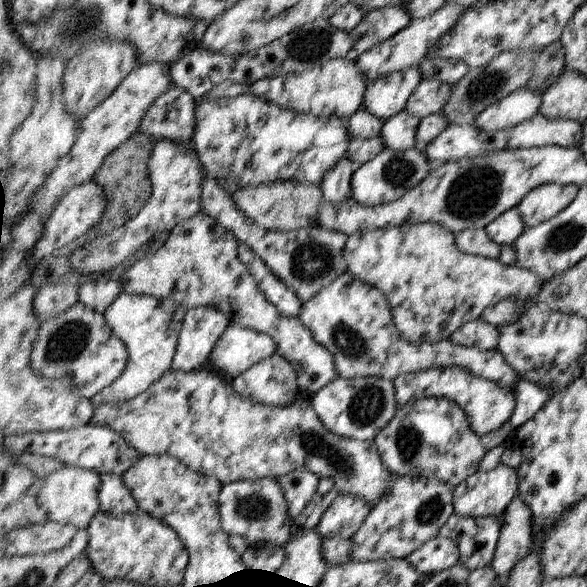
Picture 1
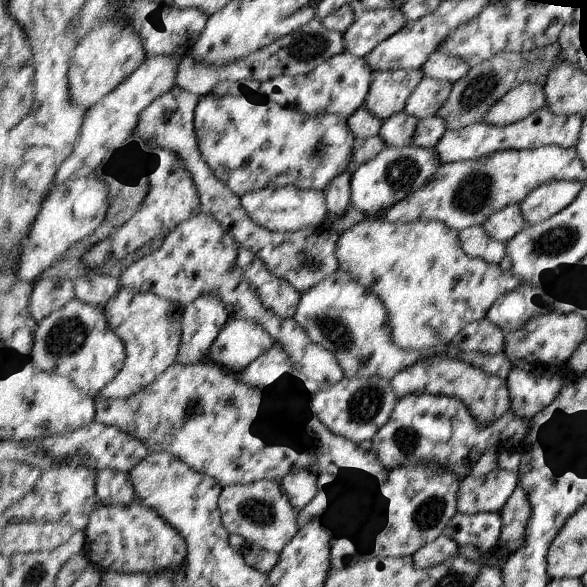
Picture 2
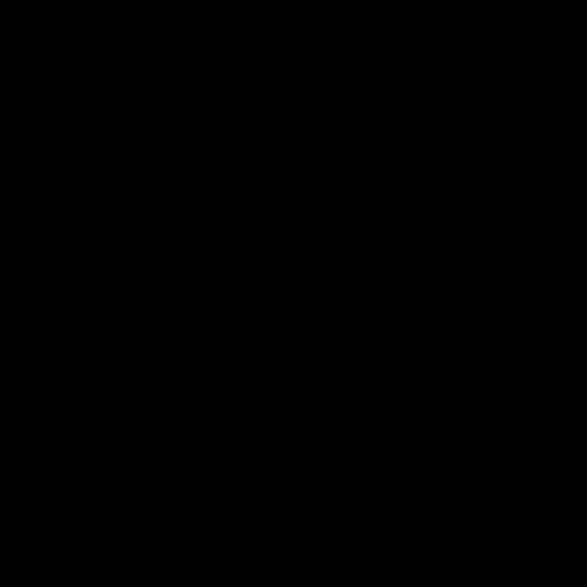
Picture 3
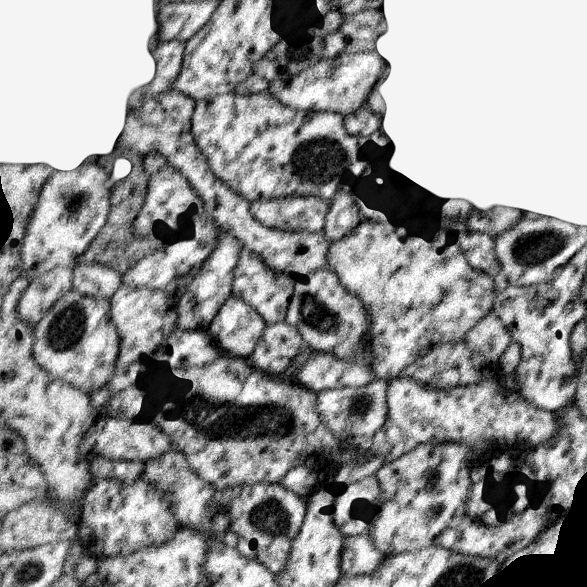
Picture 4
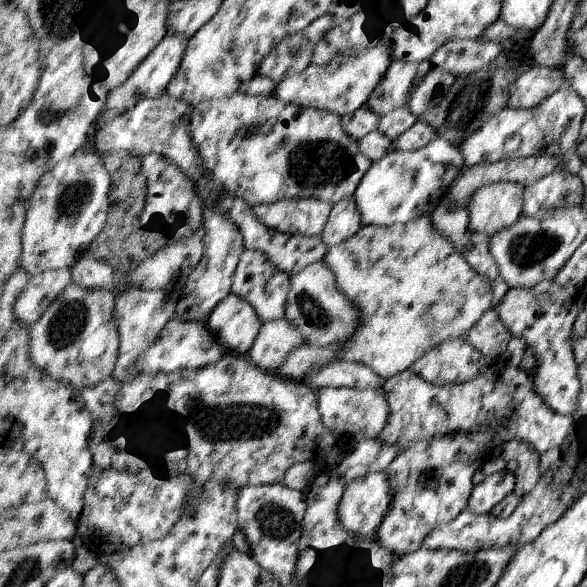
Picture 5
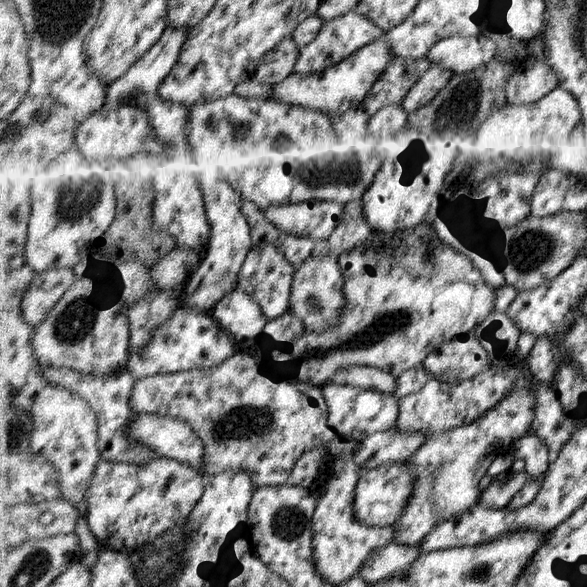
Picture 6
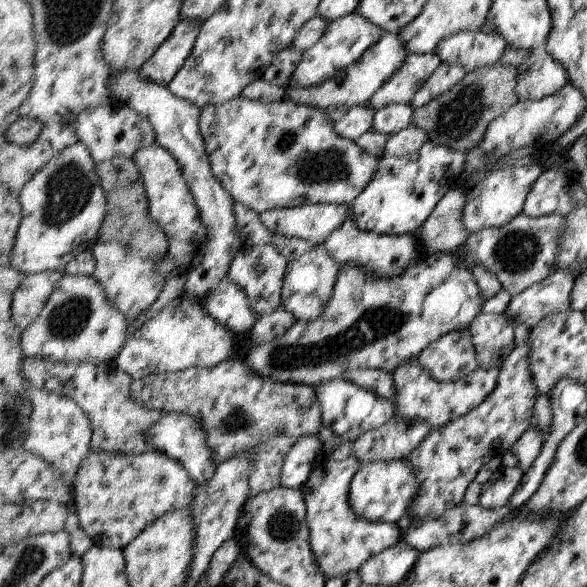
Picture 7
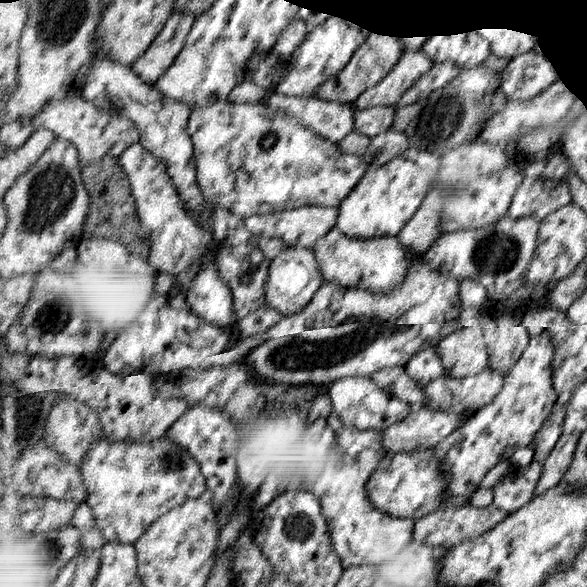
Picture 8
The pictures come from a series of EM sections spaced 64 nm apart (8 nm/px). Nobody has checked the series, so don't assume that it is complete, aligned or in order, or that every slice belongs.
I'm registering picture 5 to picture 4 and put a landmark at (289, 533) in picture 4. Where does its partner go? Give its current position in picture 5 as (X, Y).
(289, 533)

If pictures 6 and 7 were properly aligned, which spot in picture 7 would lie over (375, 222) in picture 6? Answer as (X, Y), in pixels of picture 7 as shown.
(368, 222)

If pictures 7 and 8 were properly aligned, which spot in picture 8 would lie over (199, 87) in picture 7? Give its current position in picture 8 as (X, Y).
(185, 89)

